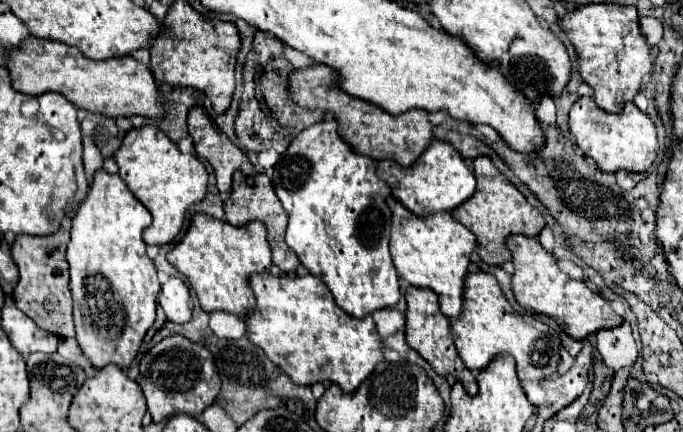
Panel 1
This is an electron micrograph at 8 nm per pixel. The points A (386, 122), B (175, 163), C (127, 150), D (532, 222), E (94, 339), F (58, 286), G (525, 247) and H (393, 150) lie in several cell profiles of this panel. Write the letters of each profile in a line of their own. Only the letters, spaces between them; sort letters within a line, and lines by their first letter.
A H
B C
D
E
F
G

